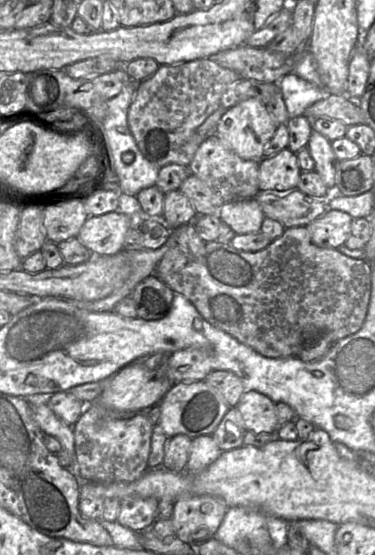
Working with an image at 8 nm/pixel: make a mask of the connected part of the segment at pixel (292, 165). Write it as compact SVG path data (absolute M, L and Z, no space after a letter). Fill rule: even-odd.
M284 148L259 162L258 185L260 191L289 191L297 188L302 170L297 153Z

